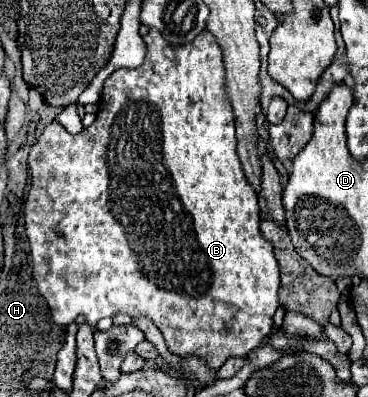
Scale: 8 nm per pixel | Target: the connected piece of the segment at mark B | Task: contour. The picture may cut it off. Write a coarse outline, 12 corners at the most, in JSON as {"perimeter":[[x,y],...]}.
{"perimeter":[[149,30],[29,152],[61,326],[247,356],[277,258],[217,40]]}

